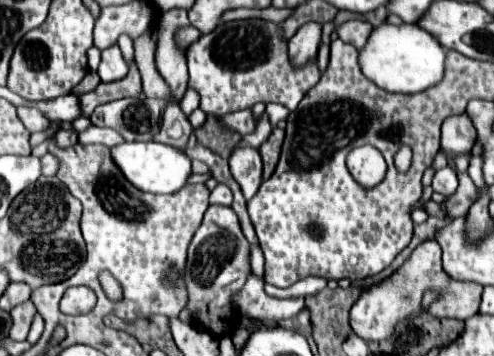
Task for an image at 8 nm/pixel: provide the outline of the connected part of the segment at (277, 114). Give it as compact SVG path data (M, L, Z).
M272 103L272 105L266 105L266 113L268 113L268 117L272 117L272 123L276 125L278 121L286 119L290 111L288 111L288 109L284 107L284 105L278 105L278 103Z

